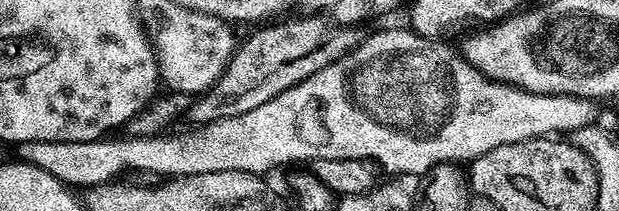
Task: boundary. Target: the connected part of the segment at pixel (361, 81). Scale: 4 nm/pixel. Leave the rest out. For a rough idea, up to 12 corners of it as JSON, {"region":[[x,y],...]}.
{"region":[[408,26],[186,136],[23,142],[74,190],[372,160],[401,176],[597,122]]}

